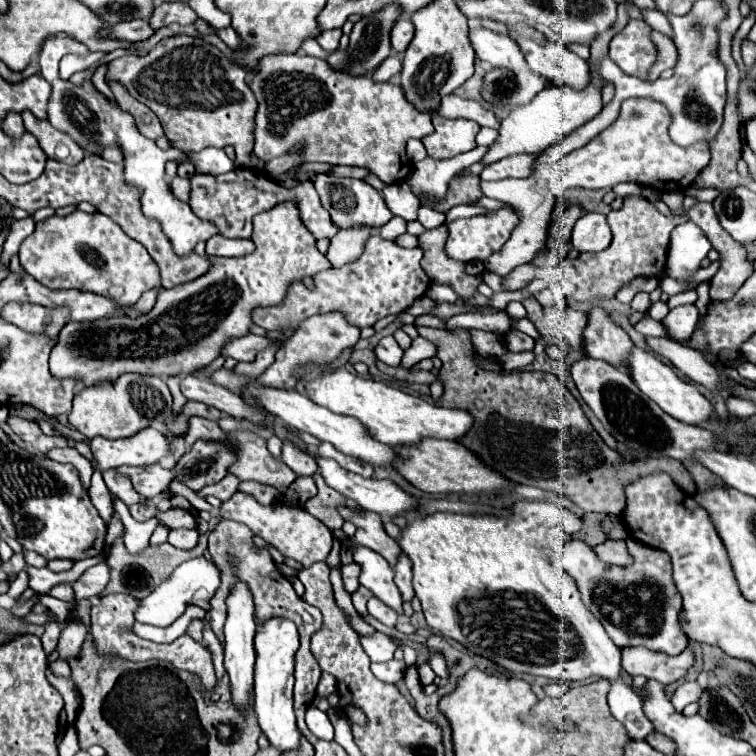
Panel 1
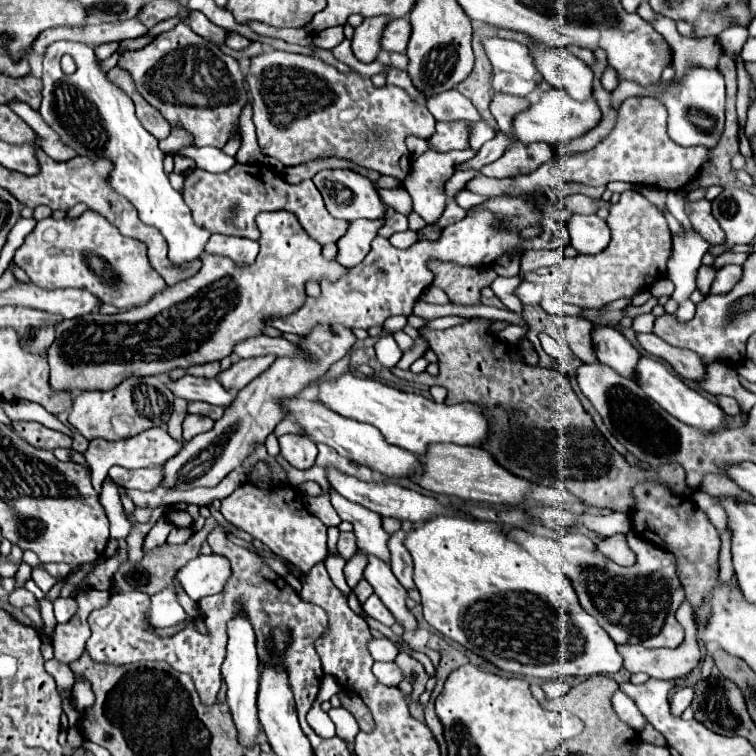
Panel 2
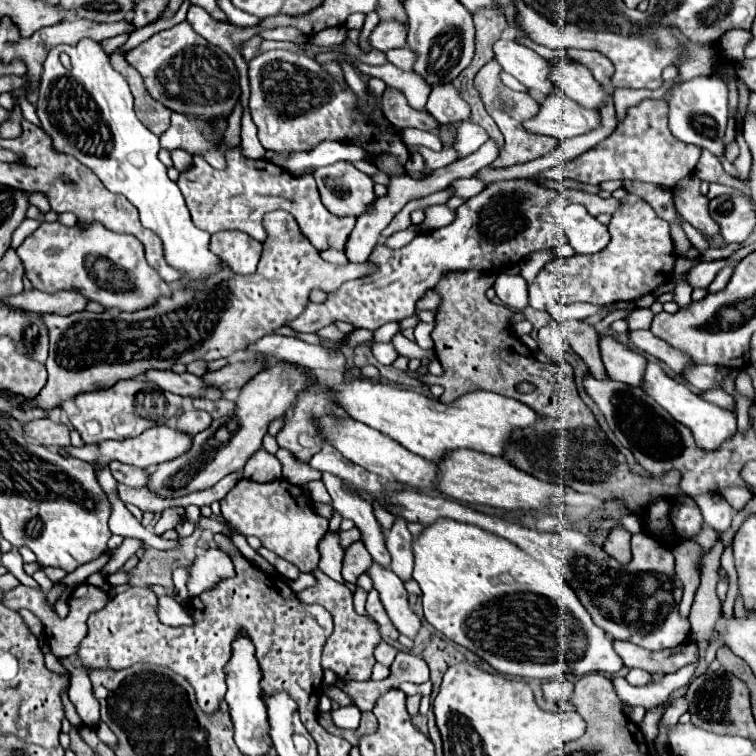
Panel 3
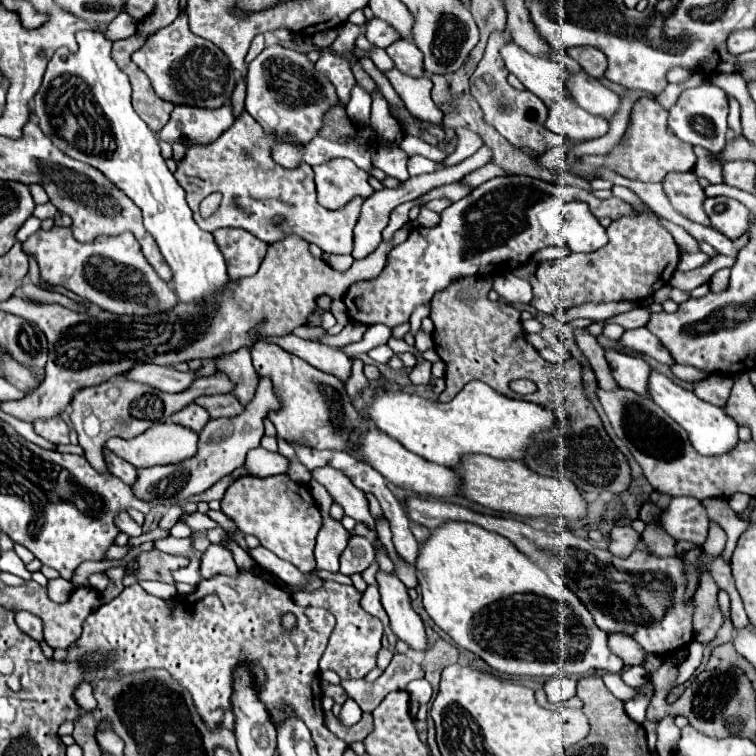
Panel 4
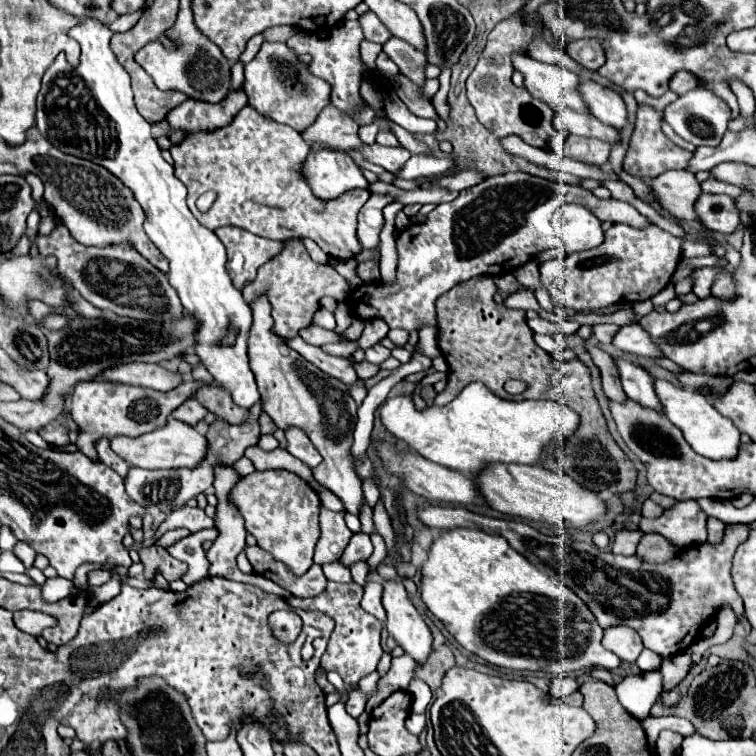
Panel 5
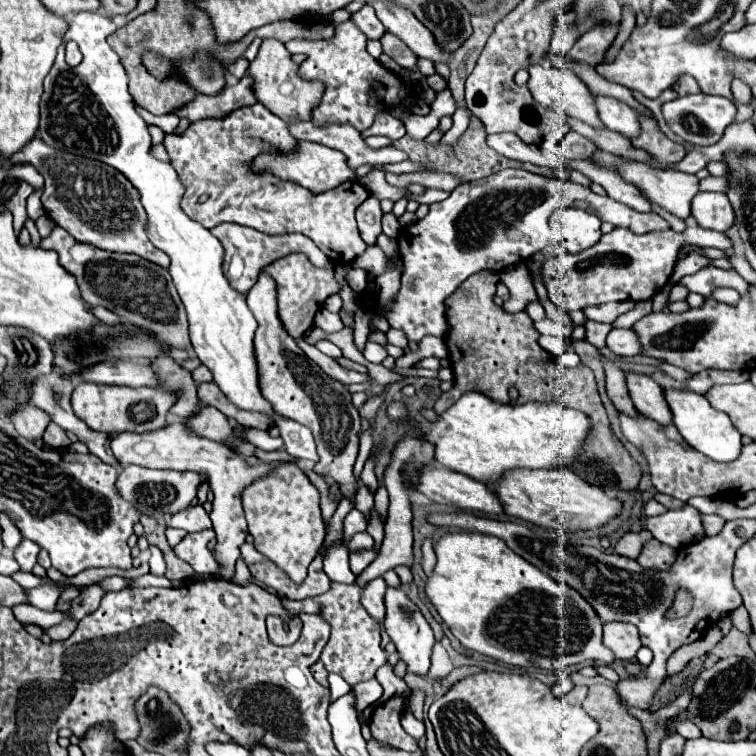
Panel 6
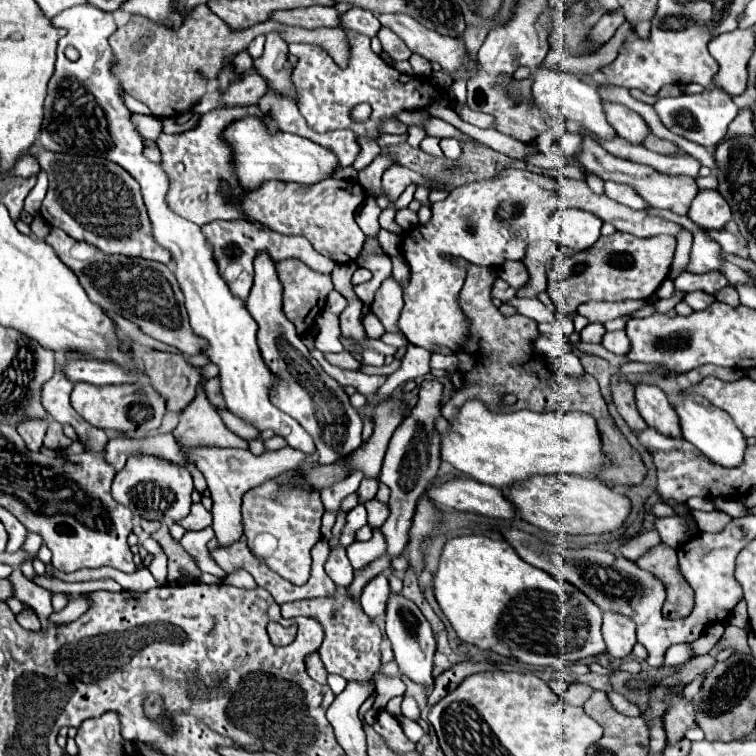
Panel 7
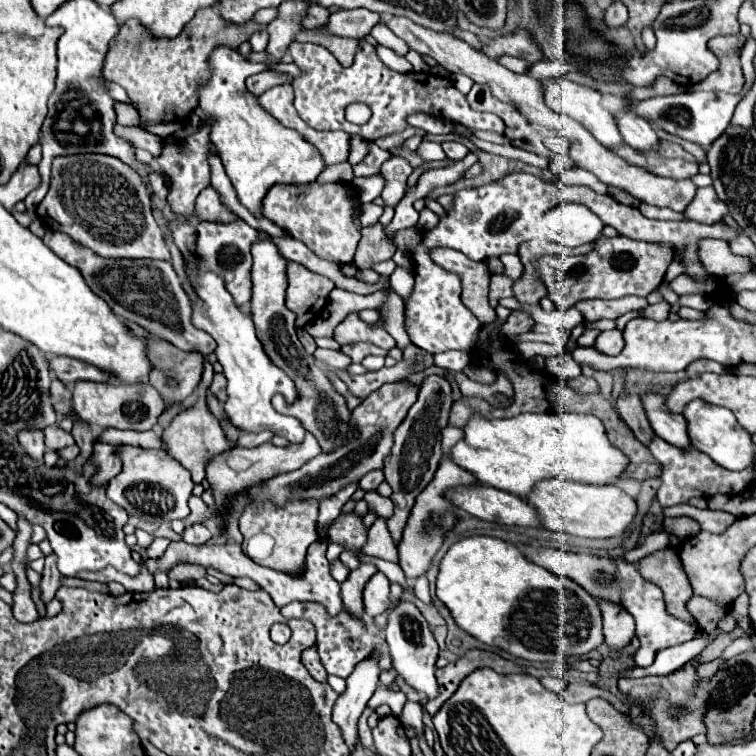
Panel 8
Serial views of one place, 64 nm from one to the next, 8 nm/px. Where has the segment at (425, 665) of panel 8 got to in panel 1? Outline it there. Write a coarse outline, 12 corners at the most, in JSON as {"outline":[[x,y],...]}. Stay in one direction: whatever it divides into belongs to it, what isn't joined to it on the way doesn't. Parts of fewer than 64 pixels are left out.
{"outline":[[360,544],[354,564],[360,584],[402,614],[394,570],[380,554]]}

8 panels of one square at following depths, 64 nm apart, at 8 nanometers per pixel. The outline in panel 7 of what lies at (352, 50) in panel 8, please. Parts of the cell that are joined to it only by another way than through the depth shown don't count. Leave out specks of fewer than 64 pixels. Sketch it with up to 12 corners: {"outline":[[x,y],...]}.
{"outline":[[206,6],[178,30],[132,16],[110,38],[124,90],[158,118],[204,96],[258,34],[326,48],[342,28],[276,20],[228,32]]}

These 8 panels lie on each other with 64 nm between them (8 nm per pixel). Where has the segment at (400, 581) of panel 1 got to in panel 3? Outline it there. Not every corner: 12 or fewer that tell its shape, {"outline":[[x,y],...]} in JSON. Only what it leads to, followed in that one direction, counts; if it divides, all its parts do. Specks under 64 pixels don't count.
{"outline":[[406,520],[386,536],[390,570],[402,580],[412,578],[412,534]]}

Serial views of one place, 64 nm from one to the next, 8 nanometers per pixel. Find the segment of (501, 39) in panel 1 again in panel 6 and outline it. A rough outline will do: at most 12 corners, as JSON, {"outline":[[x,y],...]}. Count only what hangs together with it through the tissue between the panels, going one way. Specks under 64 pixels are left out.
{"outline":[[528,64],[528,90],[558,114],[602,128],[572,70]]}

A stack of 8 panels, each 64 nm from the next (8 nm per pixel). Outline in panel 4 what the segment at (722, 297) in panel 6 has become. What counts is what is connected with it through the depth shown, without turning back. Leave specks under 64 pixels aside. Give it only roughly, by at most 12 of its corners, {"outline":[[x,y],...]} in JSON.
{"outline":[[718,270],[710,280],[712,292],[728,286],[730,270]]}

